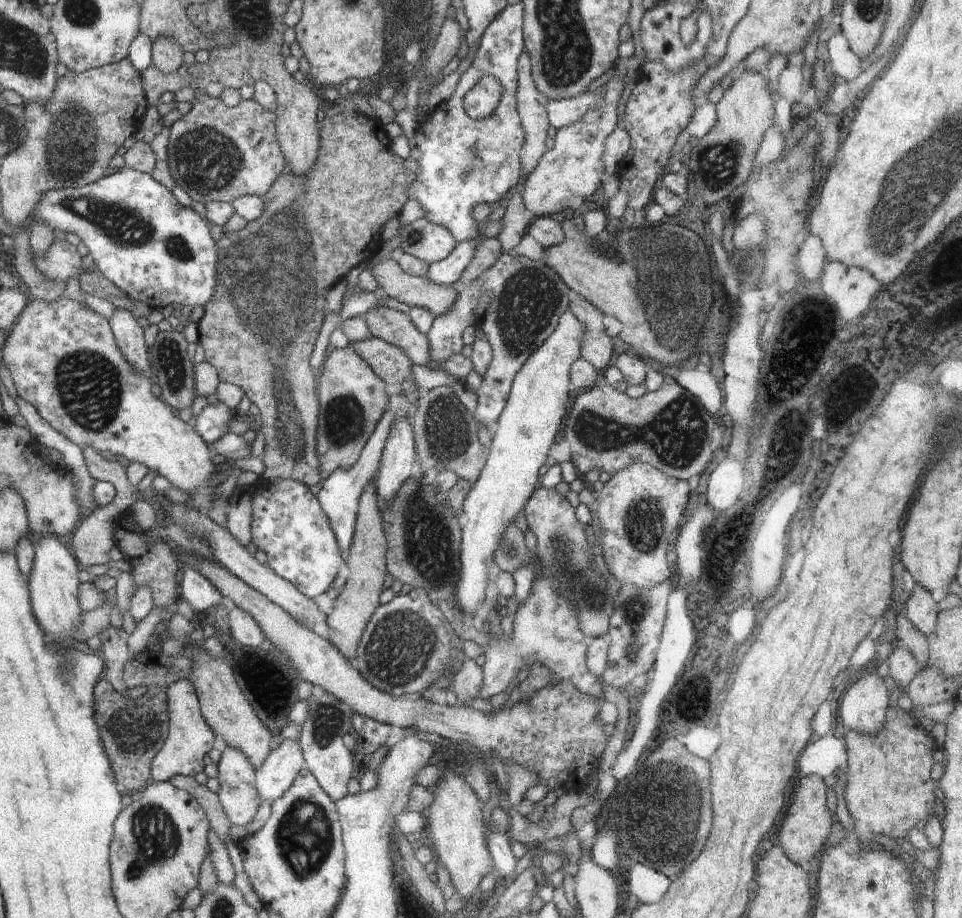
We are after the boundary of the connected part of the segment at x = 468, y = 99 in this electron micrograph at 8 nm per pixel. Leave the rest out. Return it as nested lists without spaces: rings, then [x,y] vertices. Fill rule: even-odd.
[[[485,76],[464,96],[465,112],[474,120],[487,118],[498,106],[500,96],[502,96],[500,84],[494,80],[494,76]]]

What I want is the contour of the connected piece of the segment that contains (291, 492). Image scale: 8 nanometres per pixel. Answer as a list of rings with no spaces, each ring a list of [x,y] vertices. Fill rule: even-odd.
[[[282,478],[274,482],[265,482],[260,479],[248,488],[252,498],[251,541],[257,550],[266,554],[268,568],[297,587],[299,592],[307,598],[313,599],[325,594],[337,577],[338,568],[343,563],[343,559],[336,536],[328,524],[328,518],[324,515],[318,498],[310,492],[308,486],[290,478]]]

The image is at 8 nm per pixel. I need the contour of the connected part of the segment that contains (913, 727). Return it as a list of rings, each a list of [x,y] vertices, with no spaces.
[[[889,705],[885,720],[884,728],[874,736],[849,730],[846,731],[844,739],[848,756],[848,782],[844,794],[850,818],[854,822],[852,836],[859,838],[864,846],[876,846],[874,838],[877,834],[889,836],[894,840],[906,840],[910,830],[923,832],[928,820],[935,816],[935,800],[939,796],[937,782],[930,776],[930,770],[934,765],[933,753],[938,744],[920,722],[902,708]]]

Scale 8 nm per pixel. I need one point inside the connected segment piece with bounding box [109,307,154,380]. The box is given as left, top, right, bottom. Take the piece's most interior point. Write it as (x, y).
(128, 334)

